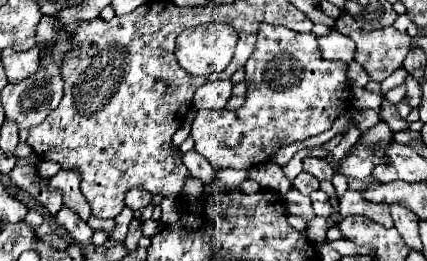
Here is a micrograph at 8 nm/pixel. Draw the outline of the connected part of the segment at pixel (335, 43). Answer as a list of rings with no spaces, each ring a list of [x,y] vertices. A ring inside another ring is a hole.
[[[332,30],[328,36],[318,38],[318,44],[326,60],[340,60],[346,64],[354,60],[354,42],[348,36],[342,36],[338,30]]]

